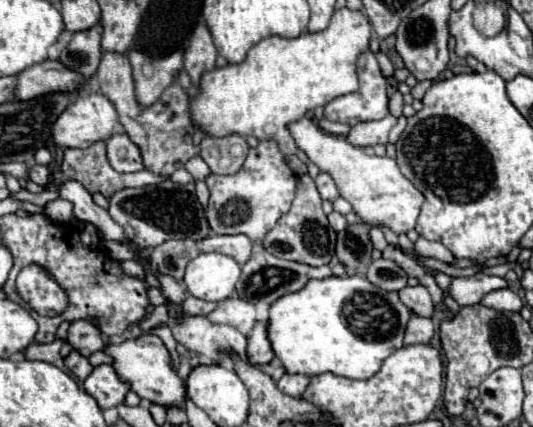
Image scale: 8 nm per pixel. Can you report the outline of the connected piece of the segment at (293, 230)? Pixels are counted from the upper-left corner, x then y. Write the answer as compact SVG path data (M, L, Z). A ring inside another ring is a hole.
M305 173L297 179L297 195L287 215L283 215L277 225L265 235L263 239L265 251L273 253L275 257L307 263L313 267L327 265L331 257L335 255L335 231L329 227L329 221L321 209L321 197L317 193L317 187L313 185L313 179Z

